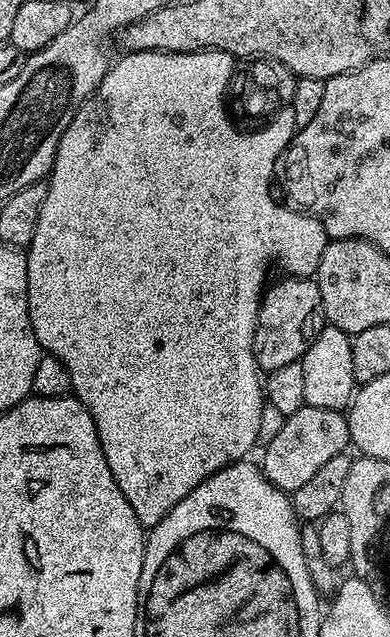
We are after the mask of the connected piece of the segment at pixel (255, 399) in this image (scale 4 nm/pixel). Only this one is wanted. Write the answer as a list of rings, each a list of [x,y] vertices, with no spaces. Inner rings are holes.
[[[198,49],[194,53],[126,53],[115,65],[113,62],[107,68],[104,79],[99,83],[96,92],[78,108],[72,123],[68,123],[68,127],[60,139],[58,150],[54,156],[54,165],[50,168],[46,181],[48,195],[44,195],[44,207],[40,207],[40,219],[36,219],[36,235],[32,235],[32,243],[25,250],[26,266],[28,267],[28,315],[32,319],[32,331],[36,331],[36,339],[42,344],[43,350],[49,356],[60,359],[60,363],[64,363],[64,367],[70,376],[70,388],[73,396],[77,397],[78,402],[92,415],[92,423],[96,423],[96,435],[100,435],[100,447],[104,451],[108,467],[112,471],[120,491],[124,491],[124,499],[128,499],[128,503],[132,503],[132,511],[136,511],[143,527],[152,527],[156,523],[160,523],[160,519],[164,515],[168,515],[168,511],[172,511],[172,507],[176,507],[176,503],[180,503],[180,499],[184,499],[184,495],[188,495],[197,485],[204,483],[204,479],[208,479],[216,471],[232,464],[233,461],[243,460],[249,454],[246,452],[253,445],[259,444],[258,432],[260,431],[260,411],[264,404],[264,381],[260,376],[260,370],[254,358],[254,324],[258,322],[258,310],[264,300],[264,286],[267,284],[266,268],[269,267],[270,261],[279,261],[287,269],[285,271],[287,274],[313,278],[318,272],[320,259],[328,244],[324,227],[316,218],[299,211],[297,208],[287,207],[285,204],[282,204],[283,206],[277,205],[274,202],[273,195],[270,194],[270,184],[273,186],[276,181],[278,156],[287,149],[296,132],[294,128],[296,115],[292,115],[290,108],[283,107],[273,114],[270,120],[274,121],[267,120],[265,122],[267,125],[263,129],[258,129],[255,133],[241,133],[230,122],[230,117],[226,114],[228,90],[235,72],[236,58],[234,54],[225,53],[222,49]]]

